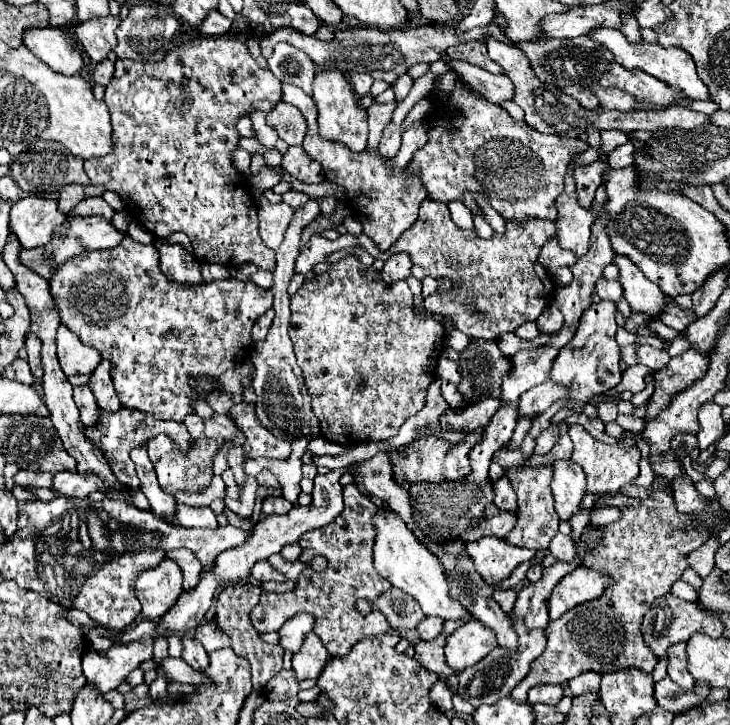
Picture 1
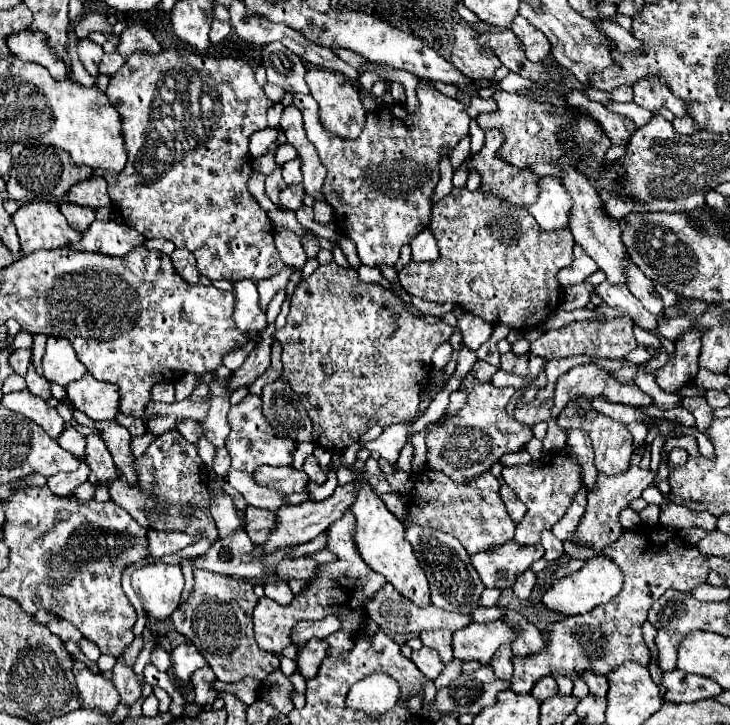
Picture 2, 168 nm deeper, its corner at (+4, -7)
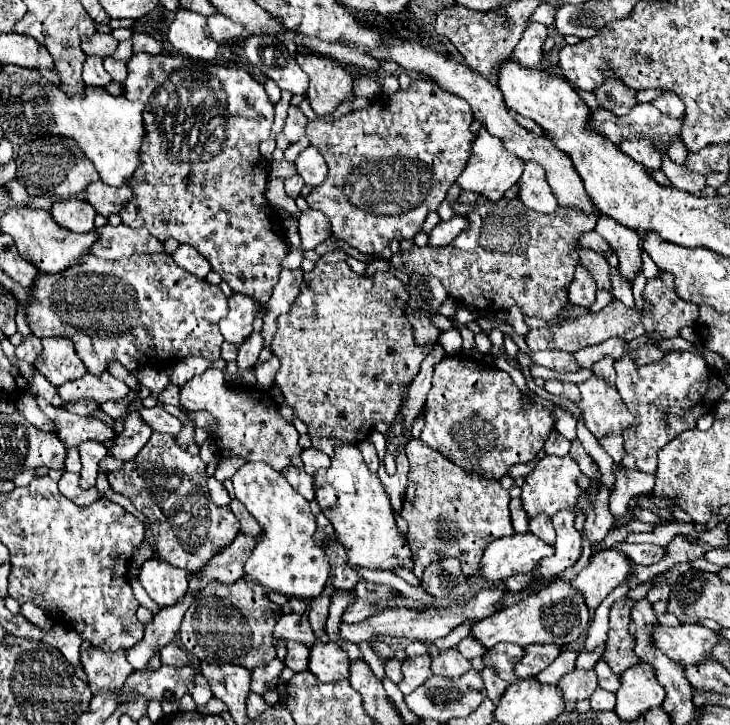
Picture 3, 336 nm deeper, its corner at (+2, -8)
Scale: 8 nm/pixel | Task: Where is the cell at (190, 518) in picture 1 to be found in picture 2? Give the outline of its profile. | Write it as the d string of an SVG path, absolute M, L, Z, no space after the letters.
M111 480L111 482L105 482L109 486L109 492L111 492L111 500L119 506L123 506L145 530L149 530L149 520L145 516L145 508L155 508L155 500L141 492L139 488L131 488L131 484L127 484L125 480Z

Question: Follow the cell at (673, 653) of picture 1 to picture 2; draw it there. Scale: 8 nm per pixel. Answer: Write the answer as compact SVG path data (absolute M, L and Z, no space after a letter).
M661 628L657 630L655 642L659 648L659 666L663 670L673 670L677 662L677 644L681 642L683 636L675 636L671 632L663 632Z

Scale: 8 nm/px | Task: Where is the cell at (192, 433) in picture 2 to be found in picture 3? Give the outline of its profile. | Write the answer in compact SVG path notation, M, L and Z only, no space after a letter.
M157 405L153 409L145 409L141 407L141 417L145 417L145 423L147 425L153 425L155 431L161 431L161 433L169 433L169 435L177 435L181 433L183 429L183 423L173 417L171 413L167 413L163 409L163 405Z

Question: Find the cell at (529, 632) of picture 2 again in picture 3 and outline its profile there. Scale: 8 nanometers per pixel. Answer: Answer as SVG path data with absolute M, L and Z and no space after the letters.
M527 645L525 655L515 665L515 673L519 677L535 677L539 671L549 667L557 655L559 655L557 645Z

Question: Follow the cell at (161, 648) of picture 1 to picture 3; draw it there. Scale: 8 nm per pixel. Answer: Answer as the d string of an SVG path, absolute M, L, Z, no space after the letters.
M175 643L165 645L161 649L159 657L161 657L161 663L165 663L165 665L187 665L191 661L189 655L179 645L175 645Z

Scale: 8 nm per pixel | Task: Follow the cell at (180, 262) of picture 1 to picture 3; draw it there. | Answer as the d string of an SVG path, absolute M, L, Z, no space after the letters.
M181 245L173 253L173 259L175 259L177 265L181 265L183 269L187 269L189 273L193 273L197 277L207 277L207 273L211 271L209 261L203 255L199 255L197 251L193 251L191 247L187 247L187 245Z

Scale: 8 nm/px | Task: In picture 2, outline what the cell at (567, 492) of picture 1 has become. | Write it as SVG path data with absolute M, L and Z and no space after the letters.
M577 492L571 506L567 508L565 516L555 524L553 534L561 540L561 542L575 542L575 528L579 526L579 520L585 512L587 506L587 492Z

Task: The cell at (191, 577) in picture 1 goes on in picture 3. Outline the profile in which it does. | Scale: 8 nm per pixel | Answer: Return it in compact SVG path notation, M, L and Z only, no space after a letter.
M243 577L233 585L211 581L185 613L179 637L185 649L205 663L233 663L249 671L267 665L277 657L271 633L281 607L267 599L267 591L255 581Z

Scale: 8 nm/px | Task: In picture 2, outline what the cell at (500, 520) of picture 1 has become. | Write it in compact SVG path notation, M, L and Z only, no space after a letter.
M423 468L423 470L411 472L411 478L413 478L415 496L425 502L425 506L421 506L421 508L417 504L409 502L411 524L437 528L437 530L443 530L443 532L455 536L463 544L463 548L467 550L469 556L513 540L515 524L511 522L511 518L505 510L505 504L499 496L501 484L497 482L497 478L491 472L485 472L483 476L475 476L475 480L469 480L469 482L457 482L457 480L451 480L443 472Z

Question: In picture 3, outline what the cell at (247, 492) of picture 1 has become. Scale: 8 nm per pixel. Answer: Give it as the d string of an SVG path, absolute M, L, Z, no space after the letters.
M245 463L231 477L235 497L253 513L263 527L263 543L253 549L253 555L245 563L245 573L269 591L295 597L315 597L325 589L329 577L329 559L323 553L323 543L313 541L315 517L309 511L309 501L301 497L299 521L287 519L287 505L291 503L291 485L265 463Z

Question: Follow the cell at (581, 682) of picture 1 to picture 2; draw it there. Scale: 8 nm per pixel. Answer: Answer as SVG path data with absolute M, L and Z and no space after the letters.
M585 672L583 678L585 678L585 682L587 682L591 694L595 694L595 696L599 696L599 698L603 698L603 696L607 694L607 688L609 688L607 676L601 676L601 674L597 676L595 672Z

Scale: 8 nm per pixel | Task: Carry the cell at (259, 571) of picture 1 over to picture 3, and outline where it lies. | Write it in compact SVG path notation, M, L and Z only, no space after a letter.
M287 597L287 603L281 607L283 611L295 611L295 613L305 613L307 603L301 597Z

